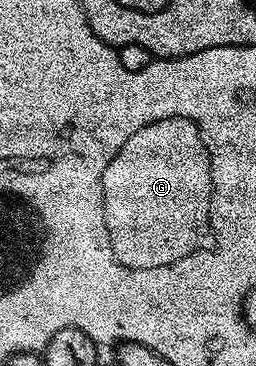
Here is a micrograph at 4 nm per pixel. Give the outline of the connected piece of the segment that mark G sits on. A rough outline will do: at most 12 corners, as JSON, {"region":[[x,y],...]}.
{"region":[[185,111],[129,131],[137,267],[201,243],[209,163]]}

